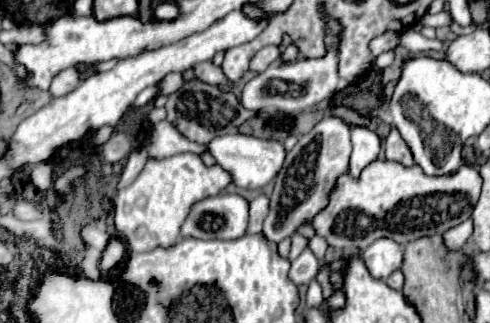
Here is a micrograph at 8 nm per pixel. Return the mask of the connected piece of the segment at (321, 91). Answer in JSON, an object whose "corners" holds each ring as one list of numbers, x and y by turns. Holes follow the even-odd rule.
{"corners":[[336,21,328,23,328,29,330,29,330,35,326,37,326,45,328,45,326,57,304,59,304,61,298,61,296,65,284,65,284,67,280,67,280,61,272,63,264,73,256,75,254,79,250,79,244,85,242,97,240,97,242,107,250,109,250,111,262,111,268,107,278,107,284,113,298,113,298,111,312,109,322,99,330,97,338,89,338,81,340,81,338,79,338,57,336,57,338,23],[268,91,276,91,276,93,268,93]]}

